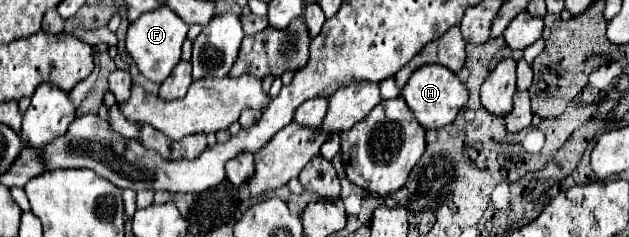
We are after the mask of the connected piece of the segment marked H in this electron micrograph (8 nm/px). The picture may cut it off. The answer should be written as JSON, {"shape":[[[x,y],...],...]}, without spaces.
{"shape":[[[425,64],[411,74],[411,78],[407,80],[407,84],[401,90],[401,96],[409,104],[411,112],[419,120],[419,124],[423,124],[425,130],[431,130],[431,128],[443,128],[443,126],[451,124],[457,118],[459,110],[465,106],[469,92],[451,70],[447,70],[439,64]]]}

